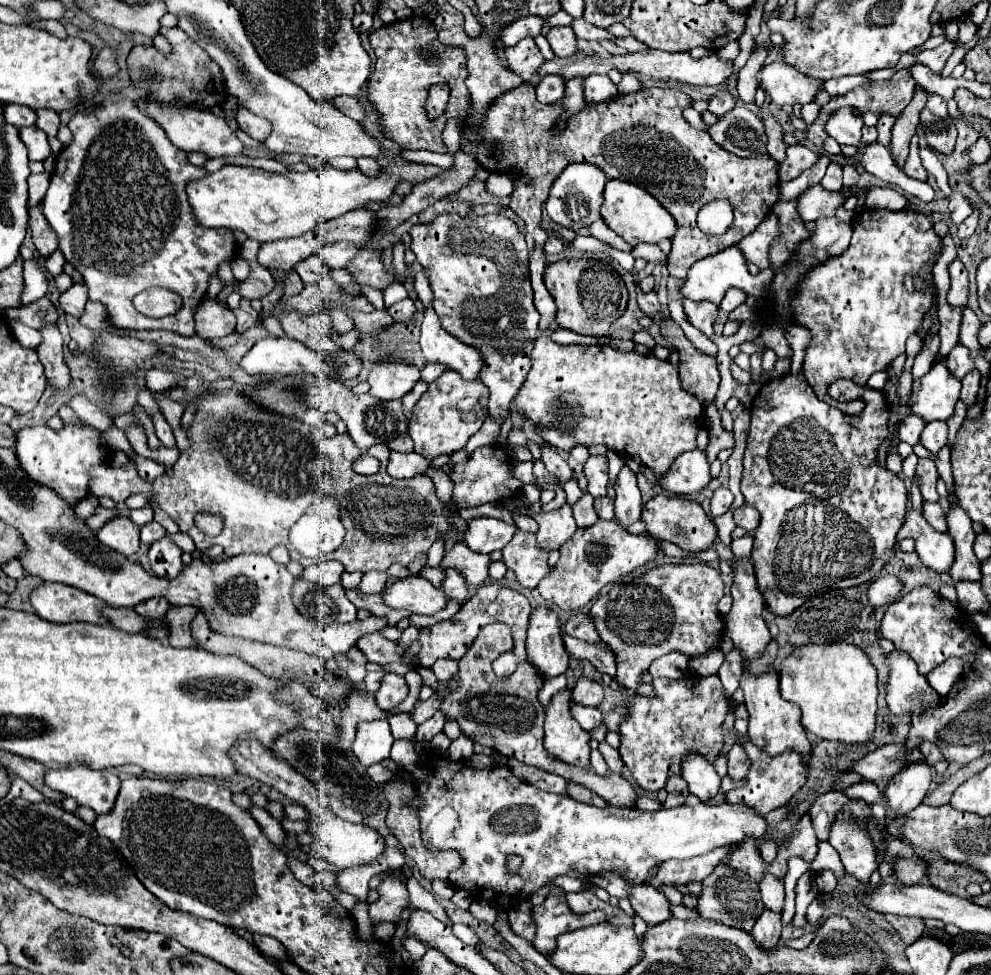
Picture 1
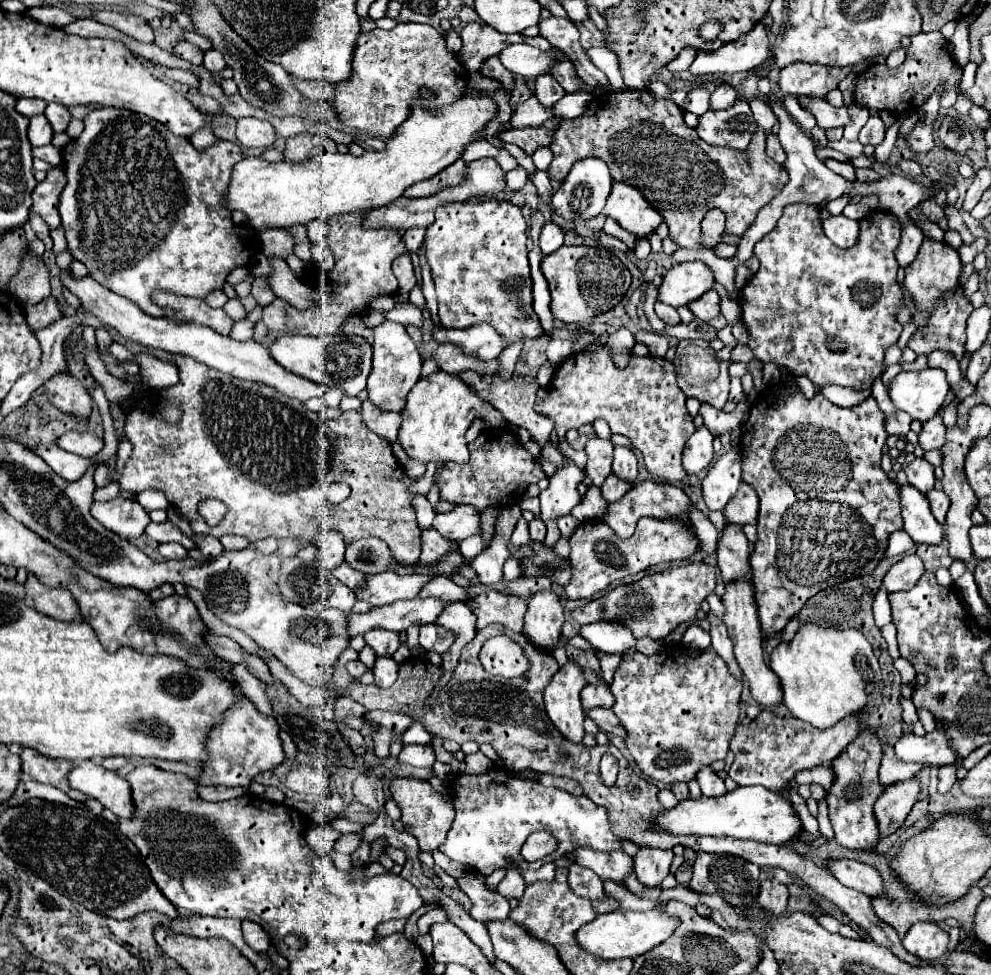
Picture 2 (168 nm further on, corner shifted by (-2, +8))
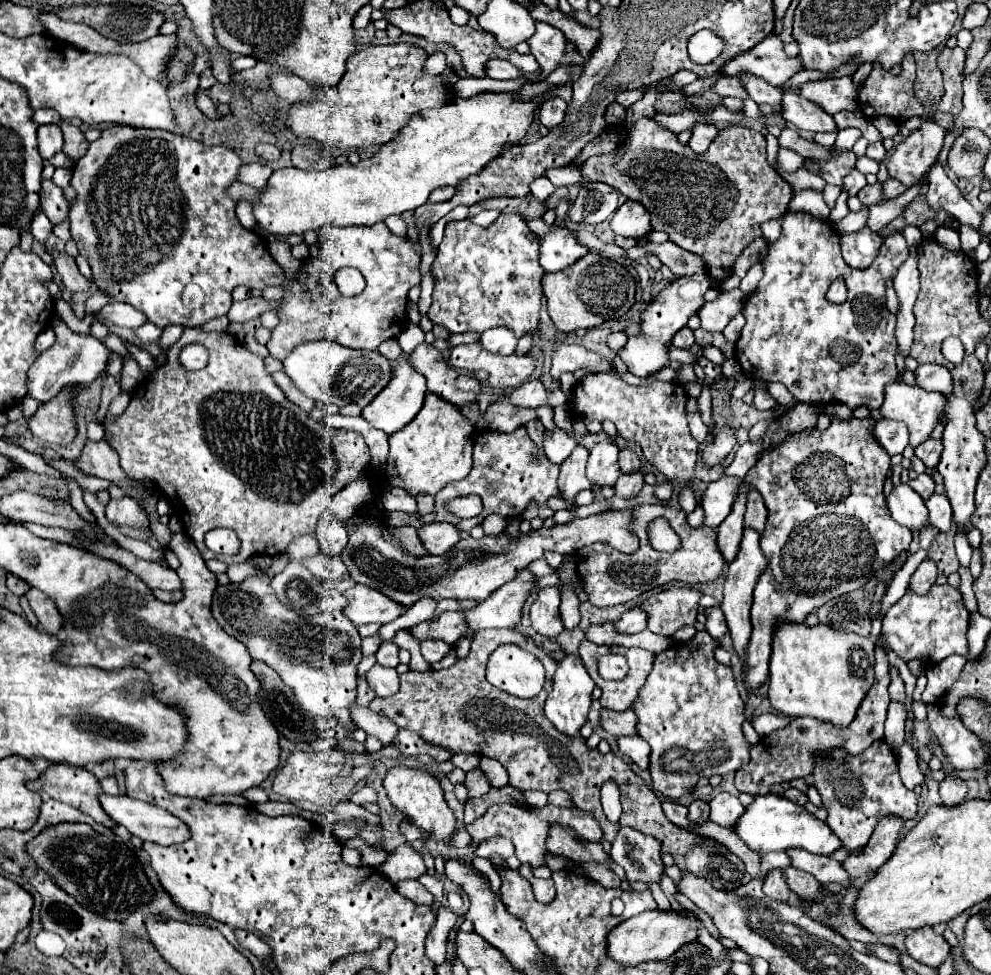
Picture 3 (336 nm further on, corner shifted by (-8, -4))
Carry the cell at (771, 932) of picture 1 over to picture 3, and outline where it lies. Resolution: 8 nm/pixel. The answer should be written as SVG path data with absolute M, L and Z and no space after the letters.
M769 870L767 876L765 876L765 882L763 882L763 892L771 898L777 898L777 900L783 900L787 902L789 900L789 886L785 882L785 876L783 876L783 870Z

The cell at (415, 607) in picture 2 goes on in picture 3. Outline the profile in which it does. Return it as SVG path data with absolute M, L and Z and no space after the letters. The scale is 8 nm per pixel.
M445 612L437 620L427 620L411 628L411 634L417 640L439 638L447 644L457 644L461 638L473 638L475 632L469 628L463 612Z

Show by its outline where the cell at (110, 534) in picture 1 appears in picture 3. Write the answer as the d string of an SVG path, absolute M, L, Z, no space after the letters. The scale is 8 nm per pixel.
M127 496L117 498L117 500L109 500L109 504L105 508L105 516L109 522L121 524L121 526L133 526L133 528L147 528L149 526L149 520L143 514L143 510L139 508L139 504Z

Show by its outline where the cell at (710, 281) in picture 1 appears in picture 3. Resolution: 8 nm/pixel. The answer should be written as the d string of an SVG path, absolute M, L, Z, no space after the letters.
M701 272L701 274L693 274L689 278L677 278L675 282L671 282L669 286L665 286L657 298L653 298L649 302L649 306L645 308L645 312L641 314L641 332L639 336L631 336L627 340L627 344L623 346L623 350L617 352L617 356L621 358L621 362L627 366L627 370L633 376L639 378L647 378L657 374L659 370L669 366L669 346L671 346L671 338L677 330L681 330L683 326L687 326L687 320L691 314L695 314L701 304L703 304L703 294L709 290L709 278Z

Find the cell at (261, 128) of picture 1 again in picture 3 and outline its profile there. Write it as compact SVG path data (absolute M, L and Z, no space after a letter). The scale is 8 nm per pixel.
M259 144L255 152L257 152L257 156L263 158L265 162L275 162L275 160L279 160L279 156L281 156L279 148L275 148L273 144Z

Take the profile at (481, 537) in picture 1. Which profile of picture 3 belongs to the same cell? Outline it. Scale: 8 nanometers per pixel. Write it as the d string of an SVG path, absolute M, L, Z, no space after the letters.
M425 524L417 528L417 534L421 536L421 542L429 554L441 556L447 550L451 550L459 542L459 530L453 524Z

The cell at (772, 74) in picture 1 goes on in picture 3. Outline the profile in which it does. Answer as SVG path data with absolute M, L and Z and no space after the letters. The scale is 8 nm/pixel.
M851 76L807 82L801 86L801 96L819 104L827 114L837 114L841 110L857 110L857 92Z

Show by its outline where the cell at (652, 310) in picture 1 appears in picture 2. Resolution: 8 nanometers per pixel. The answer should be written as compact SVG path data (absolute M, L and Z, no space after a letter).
M655 302L655 312L657 312L657 316L663 320L663 322L667 322L667 324L679 324L681 320L679 320L679 314L677 314L677 310L673 308L673 306L665 306L663 302Z

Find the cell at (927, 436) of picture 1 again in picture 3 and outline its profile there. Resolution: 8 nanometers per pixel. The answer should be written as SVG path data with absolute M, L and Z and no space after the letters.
M925 440L923 444L919 444L915 448L915 456L927 466L927 468L935 468L939 458L941 458L941 450L943 450L943 444L941 440Z

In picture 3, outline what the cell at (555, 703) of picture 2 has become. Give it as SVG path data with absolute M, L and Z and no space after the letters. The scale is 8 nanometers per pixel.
M567 654L557 666L557 672L553 676L553 690L549 692L549 696L545 700L545 716L553 722L553 726L559 732L573 736L587 722L593 688L595 688L595 684L591 680L591 676L587 674L585 666L581 664L581 658L575 654Z

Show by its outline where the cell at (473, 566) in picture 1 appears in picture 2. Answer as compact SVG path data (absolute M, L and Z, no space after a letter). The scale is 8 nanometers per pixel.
M425 530L421 532L421 558L415 566L435 566L435 562L439 562L439 558L445 558L447 554L459 552L459 544L451 542L447 538L443 538L437 530Z

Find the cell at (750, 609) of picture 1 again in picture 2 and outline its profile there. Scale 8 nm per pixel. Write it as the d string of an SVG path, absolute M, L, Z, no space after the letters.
M729 524L719 538L717 562L721 568L721 578L725 582L745 580L751 584L751 566L749 566L749 540L743 530L735 524Z

